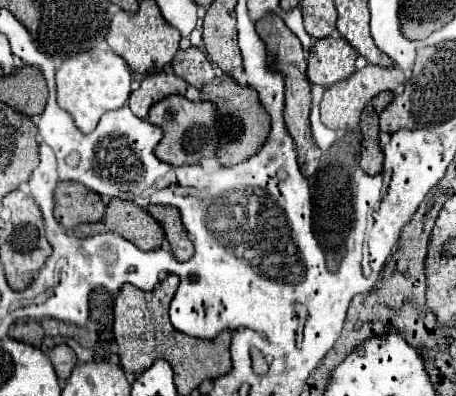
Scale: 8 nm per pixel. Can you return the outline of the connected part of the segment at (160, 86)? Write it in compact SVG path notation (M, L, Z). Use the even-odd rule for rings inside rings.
M152 72L142 80L140 88L130 94L128 106L136 116L146 118L148 110L150 110L150 106L154 102L158 102L158 100L162 100L162 98L166 98L170 94L184 96L186 86L188 84L182 78L178 78L176 74L172 74L172 72Z

